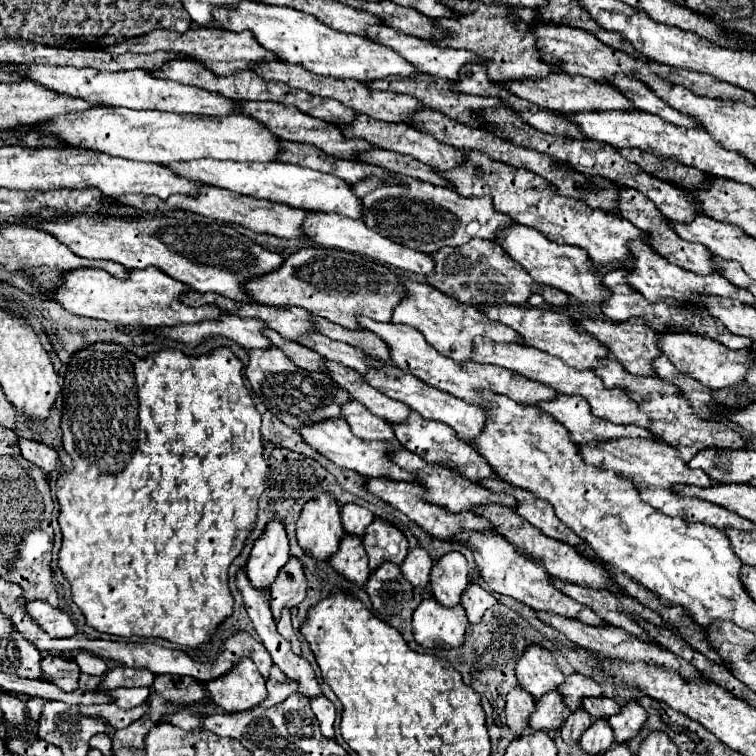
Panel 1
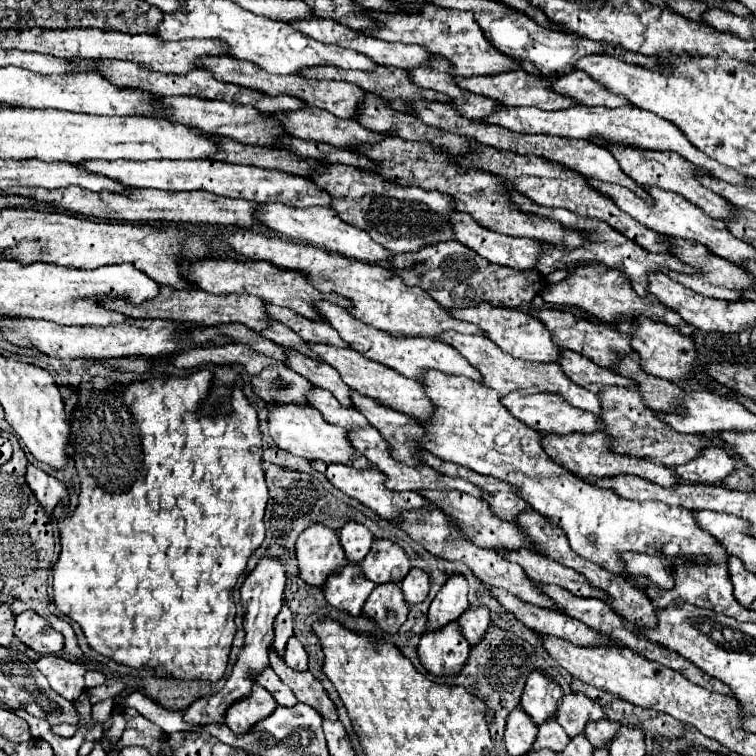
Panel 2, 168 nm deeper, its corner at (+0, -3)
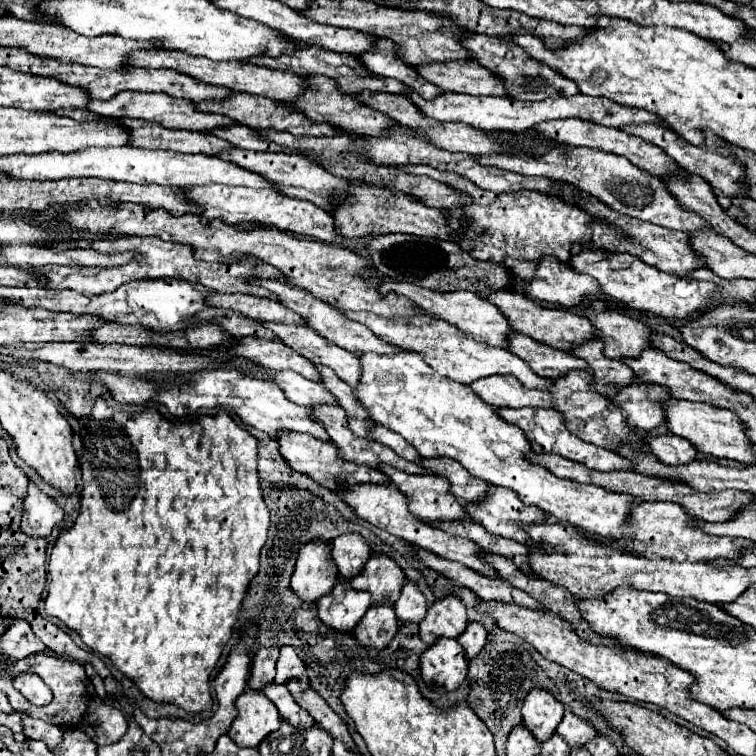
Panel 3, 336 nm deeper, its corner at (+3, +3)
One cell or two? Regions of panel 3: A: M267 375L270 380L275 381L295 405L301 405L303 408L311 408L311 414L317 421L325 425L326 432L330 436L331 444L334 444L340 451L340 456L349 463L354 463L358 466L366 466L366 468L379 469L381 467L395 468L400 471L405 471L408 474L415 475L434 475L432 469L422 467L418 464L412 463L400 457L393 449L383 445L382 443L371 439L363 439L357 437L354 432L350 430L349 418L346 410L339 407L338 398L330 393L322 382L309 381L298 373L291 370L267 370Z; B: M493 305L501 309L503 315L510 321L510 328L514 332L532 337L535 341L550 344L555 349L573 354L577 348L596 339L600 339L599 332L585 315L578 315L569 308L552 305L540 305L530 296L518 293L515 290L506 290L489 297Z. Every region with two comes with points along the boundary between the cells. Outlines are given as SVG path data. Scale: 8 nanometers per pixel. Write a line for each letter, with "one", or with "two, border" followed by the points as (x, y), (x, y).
A: two, border (338, 406), (316, 404), (311, 408)
B: one

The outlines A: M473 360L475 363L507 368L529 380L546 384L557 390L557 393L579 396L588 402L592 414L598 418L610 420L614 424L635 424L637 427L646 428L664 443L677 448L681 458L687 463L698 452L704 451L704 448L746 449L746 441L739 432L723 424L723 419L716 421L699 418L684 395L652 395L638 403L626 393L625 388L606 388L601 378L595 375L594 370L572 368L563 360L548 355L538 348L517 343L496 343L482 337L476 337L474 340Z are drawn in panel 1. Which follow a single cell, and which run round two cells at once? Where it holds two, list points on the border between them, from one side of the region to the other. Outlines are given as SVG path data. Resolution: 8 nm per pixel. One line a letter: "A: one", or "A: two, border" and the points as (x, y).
A: two, border (639, 403), (639, 408), (649, 419), (648, 429)

